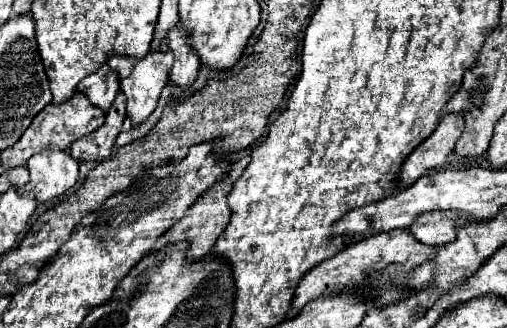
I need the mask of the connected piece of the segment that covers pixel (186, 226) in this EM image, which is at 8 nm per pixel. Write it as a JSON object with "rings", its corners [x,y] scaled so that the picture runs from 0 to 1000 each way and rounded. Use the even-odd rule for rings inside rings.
{"rings":[[[440,540],[436,558],[424,558],[412,588],[404,588],[400,601],[389,607],[389,625],[373,631],[373,643],[365,649],[365,662],[341,686],[333,698],[333,729],[329,741],[353,741],[353,735],[373,735],[373,796],[385,796],[389,784],[404,784],[416,771],[424,735],[432,729],[432,716],[444,704],[452,662],[456,662],[456,637],[448,625],[448,595],[456,582],[460,558],[452,540]]]}

